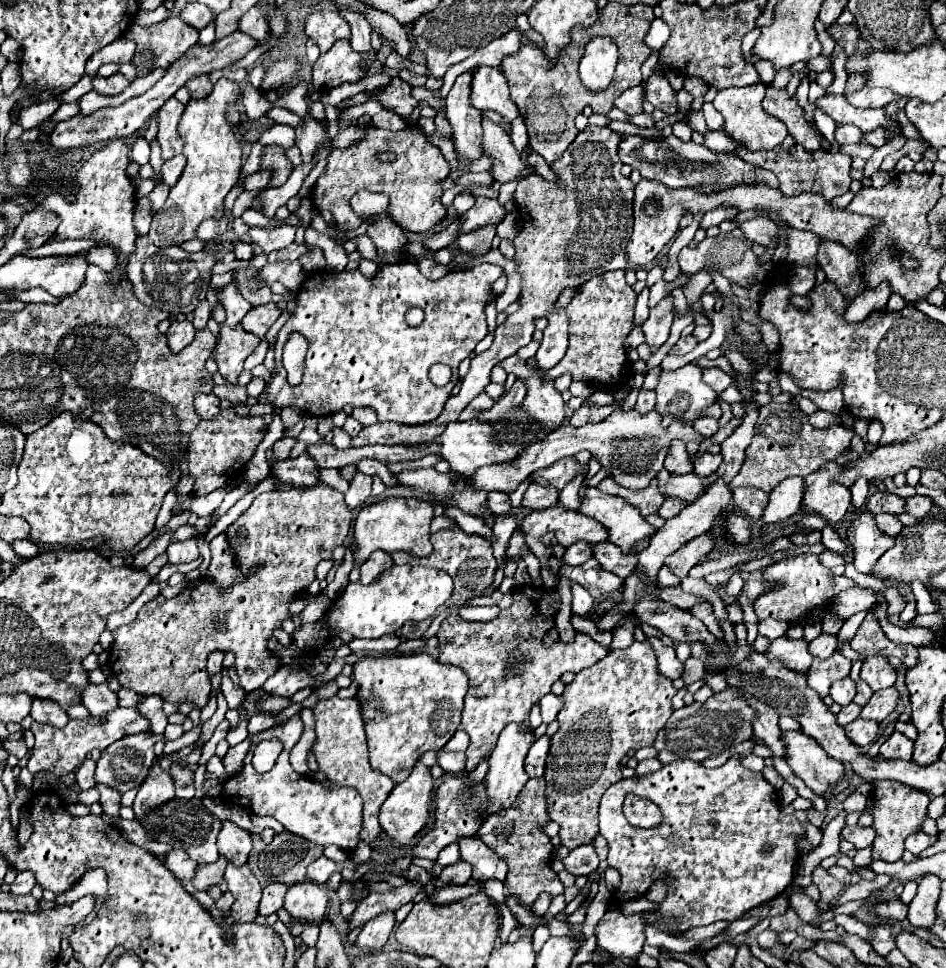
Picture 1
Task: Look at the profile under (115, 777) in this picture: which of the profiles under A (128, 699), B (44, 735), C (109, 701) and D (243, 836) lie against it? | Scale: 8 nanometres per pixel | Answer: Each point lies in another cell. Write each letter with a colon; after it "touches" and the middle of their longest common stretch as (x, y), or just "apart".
A: apart
B: touches (124, 737)
C: apart
D: apart

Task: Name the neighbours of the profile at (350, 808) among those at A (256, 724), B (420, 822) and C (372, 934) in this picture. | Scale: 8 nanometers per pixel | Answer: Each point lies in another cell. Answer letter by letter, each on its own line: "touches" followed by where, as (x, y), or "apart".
A: touches (266, 729)
B: apart
C: apart

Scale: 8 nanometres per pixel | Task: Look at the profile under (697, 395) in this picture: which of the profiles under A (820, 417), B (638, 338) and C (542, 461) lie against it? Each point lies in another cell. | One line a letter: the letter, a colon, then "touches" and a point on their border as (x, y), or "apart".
A: apart
B: apart
C: touches (671, 423)

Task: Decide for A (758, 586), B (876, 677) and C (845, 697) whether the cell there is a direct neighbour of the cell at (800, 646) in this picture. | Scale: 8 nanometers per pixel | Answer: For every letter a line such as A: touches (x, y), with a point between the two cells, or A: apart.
A: apart
B: apart
C: apart

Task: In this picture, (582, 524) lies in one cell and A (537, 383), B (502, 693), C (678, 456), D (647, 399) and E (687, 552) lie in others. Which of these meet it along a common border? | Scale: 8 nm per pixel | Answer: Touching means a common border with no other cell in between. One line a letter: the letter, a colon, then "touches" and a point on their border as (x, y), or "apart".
A: apart
B: touches (548, 589)
C: apart
D: apart
E: apart

